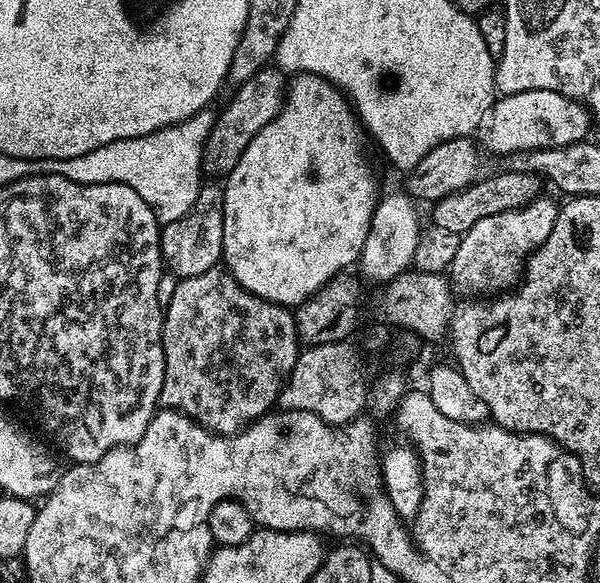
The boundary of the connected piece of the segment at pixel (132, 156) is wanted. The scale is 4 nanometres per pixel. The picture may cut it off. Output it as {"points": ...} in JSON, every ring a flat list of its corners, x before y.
{"points":[[207,106,180,123,162,127,147,135,115,140,90,150,87,183,126,184,154,210,161,225,176,221,189,212,202,185,204,144,212,132,217,113]]}

